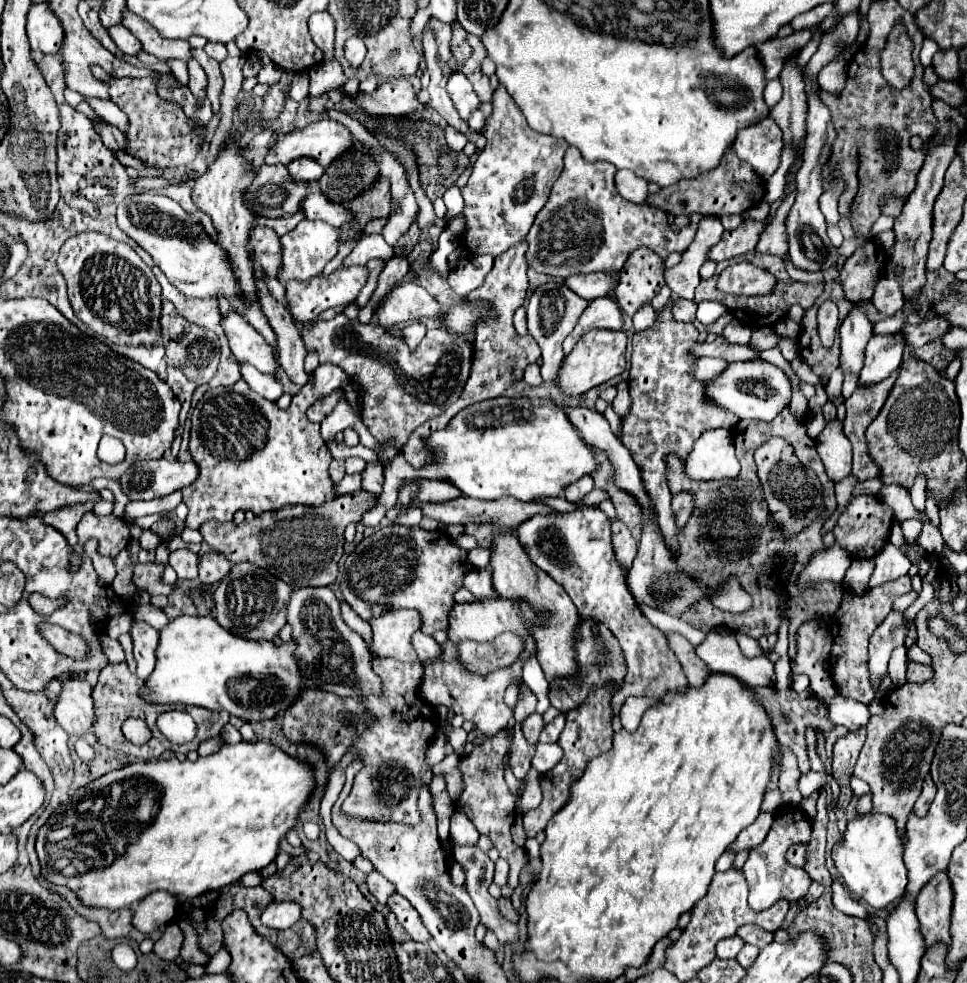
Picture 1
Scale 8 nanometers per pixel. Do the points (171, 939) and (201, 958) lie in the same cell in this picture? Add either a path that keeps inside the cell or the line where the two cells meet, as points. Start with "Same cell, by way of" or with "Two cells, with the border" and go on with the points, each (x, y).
Two cells, with the border (175, 921), (177, 926), (179, 926), (179, 928), (181, 928), (182, 932), (184, 933), (184, 941), (182, 942), (182, 947), (179, 955)

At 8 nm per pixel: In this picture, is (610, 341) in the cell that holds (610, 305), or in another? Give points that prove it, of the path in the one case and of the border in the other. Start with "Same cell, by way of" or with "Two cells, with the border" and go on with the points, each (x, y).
Two cells, with the border (566, 354), (570, 353), (571, 349), (574, 349), (576, 342), (584, 334), (590, 332), (590, 330), (622, 331)

